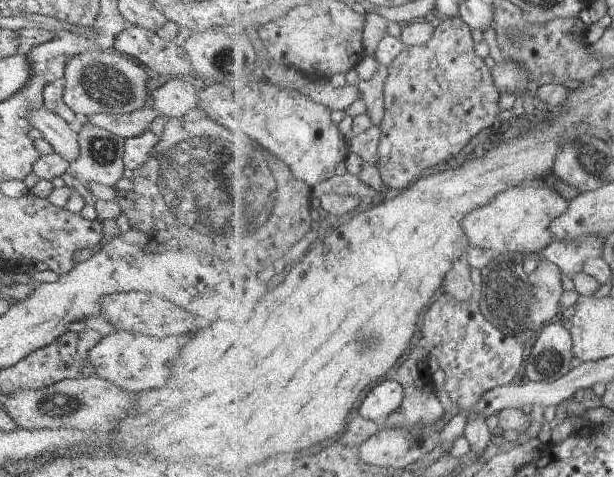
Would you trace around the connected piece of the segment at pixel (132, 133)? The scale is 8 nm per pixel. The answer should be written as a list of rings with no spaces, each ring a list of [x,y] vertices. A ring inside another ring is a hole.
[[[141,108],[123,115],[93,114],[85,119],[79,119],[77,125],[88,122],[91,126],[97,126],[97,128],[104,129],[125,140],[143,134],[157,116],[159,113],[155,112],[153,108]]]

